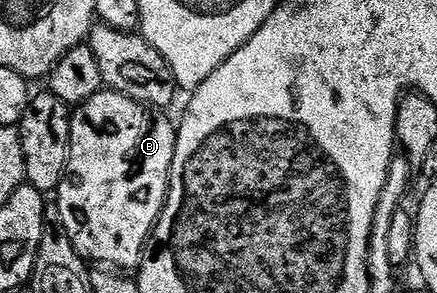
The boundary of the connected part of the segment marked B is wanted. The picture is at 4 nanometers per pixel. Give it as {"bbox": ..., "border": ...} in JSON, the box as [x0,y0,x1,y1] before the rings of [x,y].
{"bbox":[54,91,177,271],"border":[[[101,91],[86,103],[71,110],[70,155],[68,171],[54,197],[54,204],[60,208],[62,223],[74,251],[85,262],[101,261],[104,267],[116,271],[135,270],[146,253],[152,231],[164,200],[168,194],[168,180],[174,163],[177,126],[163,112],[153,111],[149,106],[140,105],[121,93]]]}

